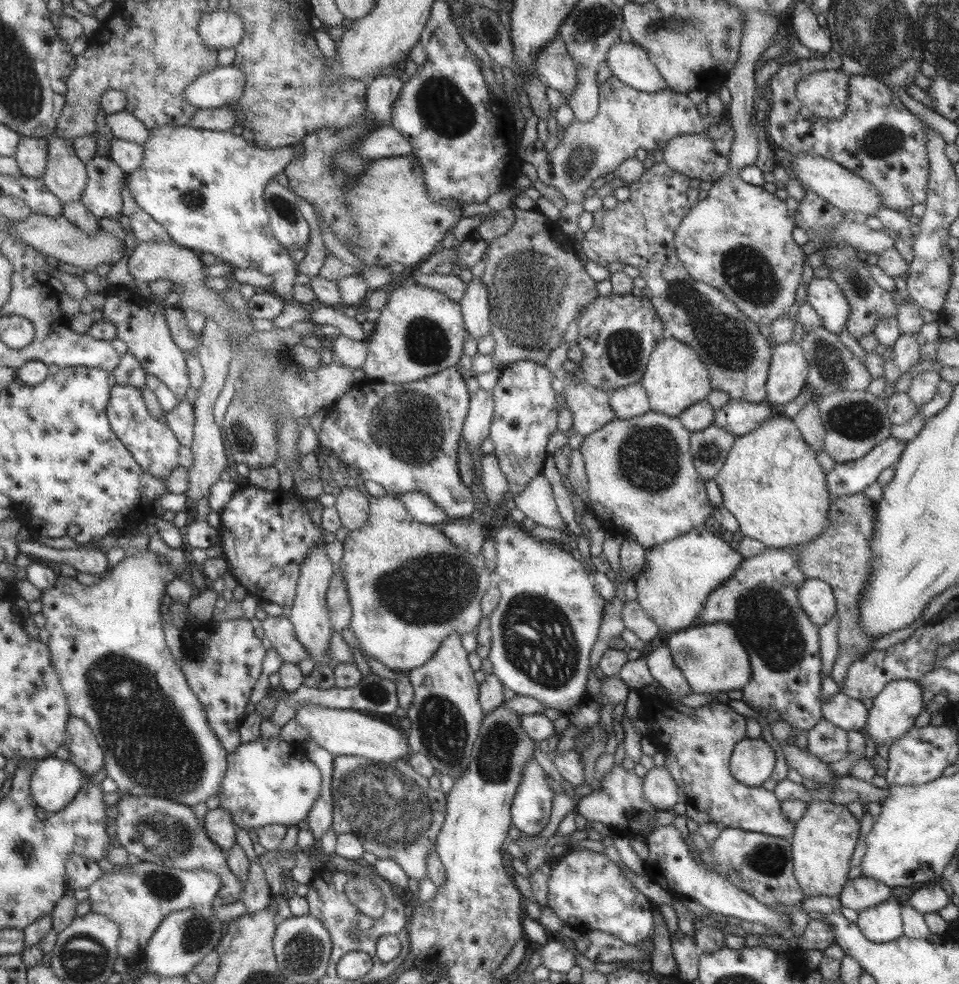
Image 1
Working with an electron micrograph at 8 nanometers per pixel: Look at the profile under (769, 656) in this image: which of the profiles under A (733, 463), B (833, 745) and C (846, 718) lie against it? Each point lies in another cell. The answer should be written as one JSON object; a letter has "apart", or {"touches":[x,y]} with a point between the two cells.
{"A":{"touches":[785,547]},"B":{"touches":[814,724]},"C":{"touches":[819,709]}}

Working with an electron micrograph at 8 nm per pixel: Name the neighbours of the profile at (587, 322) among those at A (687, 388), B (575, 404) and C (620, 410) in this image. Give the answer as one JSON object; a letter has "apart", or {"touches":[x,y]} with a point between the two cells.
{"A":{"touches":[647,359]},"B":{"touches":[588,384]},"C":{"touches":[622,385]}}

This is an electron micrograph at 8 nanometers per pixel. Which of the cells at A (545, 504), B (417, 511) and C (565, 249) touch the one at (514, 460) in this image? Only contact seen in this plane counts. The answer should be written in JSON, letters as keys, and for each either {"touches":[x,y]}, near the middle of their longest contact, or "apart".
{"A":{"touches":[526,484]},"B":"apart","C":{"touches":[524,359]}}

